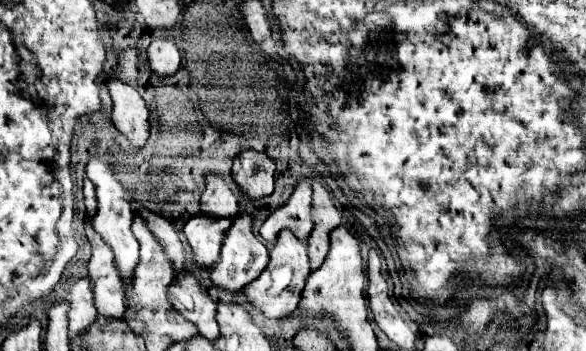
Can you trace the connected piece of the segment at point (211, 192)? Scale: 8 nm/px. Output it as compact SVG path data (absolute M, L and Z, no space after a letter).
M217 174L207 176L207 188L199 200L203 216L215 218L235 218L239 214L239 198L233 188Z

